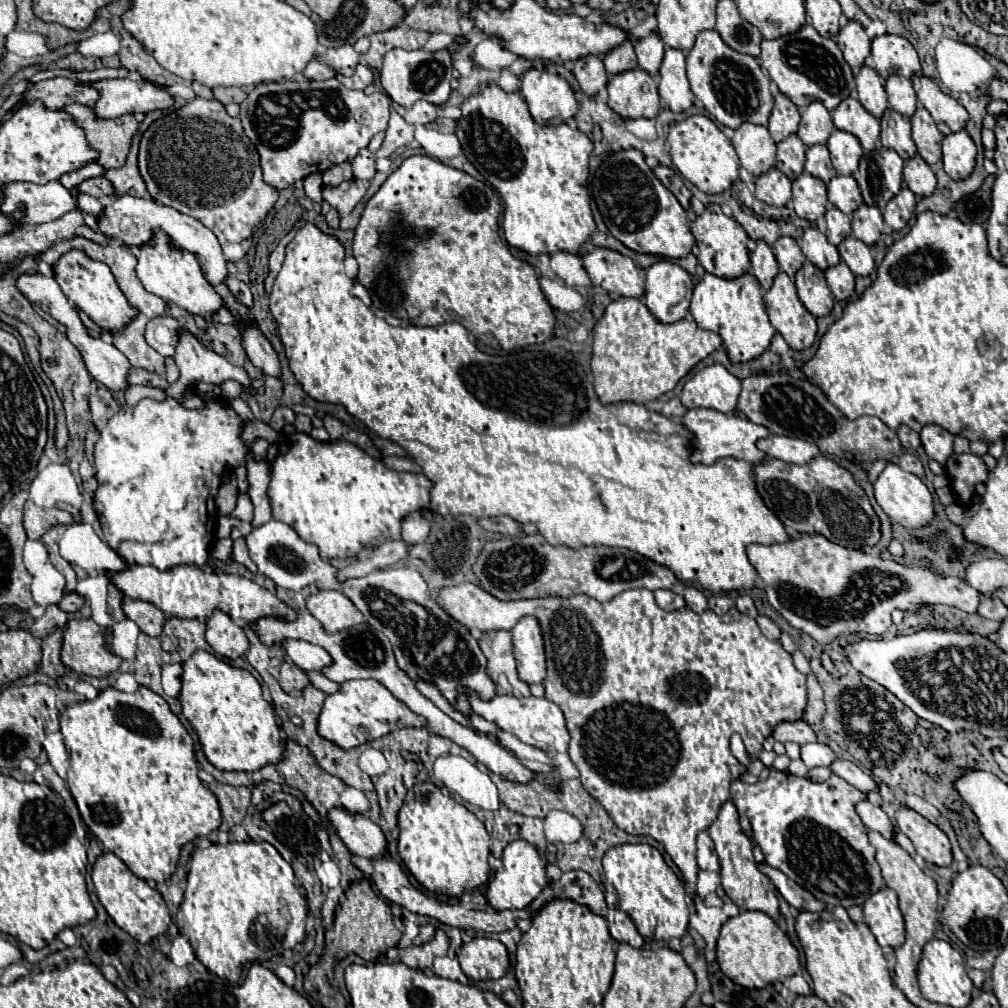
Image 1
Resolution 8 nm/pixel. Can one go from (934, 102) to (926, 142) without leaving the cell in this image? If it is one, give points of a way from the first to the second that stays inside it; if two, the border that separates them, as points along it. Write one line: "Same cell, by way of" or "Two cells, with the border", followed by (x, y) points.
Two cells, with the border (918, 103), (921, 103), (927, 109), (927, 112), (929, 112), (931, 118), (935, 121), (937, 128), (944, 135)

